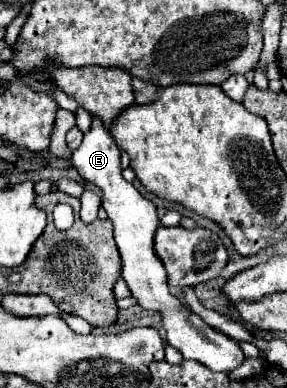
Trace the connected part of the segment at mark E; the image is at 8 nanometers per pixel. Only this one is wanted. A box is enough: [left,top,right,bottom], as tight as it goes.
[72,116,244,372]

